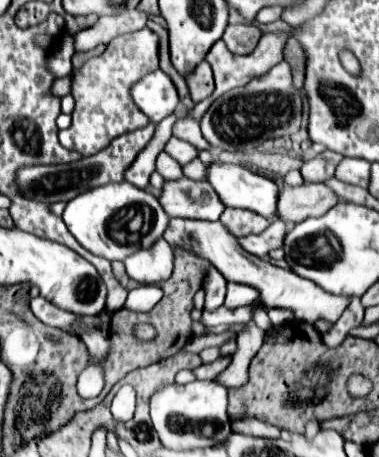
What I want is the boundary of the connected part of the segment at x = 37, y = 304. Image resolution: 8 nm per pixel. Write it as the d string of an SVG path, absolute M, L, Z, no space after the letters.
M32 297L30 299L30 307L32 307L32 313L46 325L50 327L58 327L58 329L68 329L68 327L74 327L76 325L76 315L68 313L68 311L62 311L58 309L56 305L48 303L44 297Z

